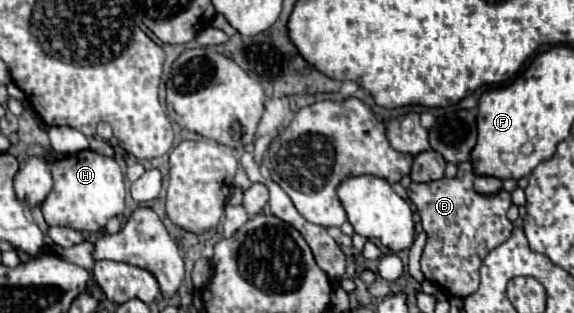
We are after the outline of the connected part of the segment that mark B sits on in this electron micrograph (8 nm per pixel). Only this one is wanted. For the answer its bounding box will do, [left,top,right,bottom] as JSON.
[407,161,513,297]

